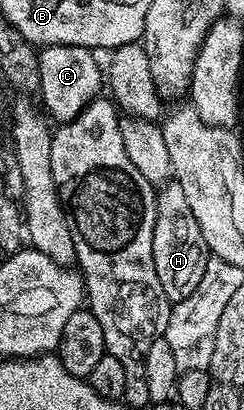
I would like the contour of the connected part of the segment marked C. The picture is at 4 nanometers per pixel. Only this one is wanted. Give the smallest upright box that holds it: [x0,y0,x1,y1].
[38,46,103,123]

